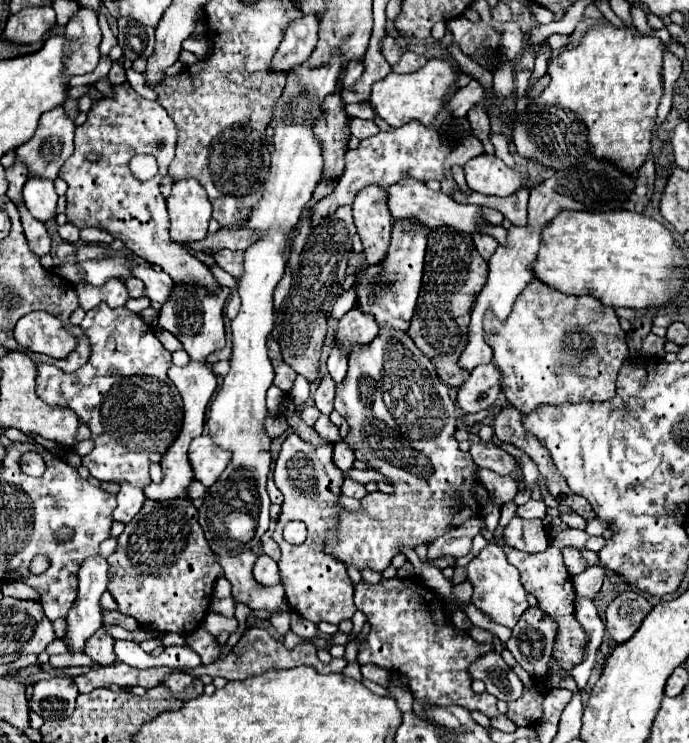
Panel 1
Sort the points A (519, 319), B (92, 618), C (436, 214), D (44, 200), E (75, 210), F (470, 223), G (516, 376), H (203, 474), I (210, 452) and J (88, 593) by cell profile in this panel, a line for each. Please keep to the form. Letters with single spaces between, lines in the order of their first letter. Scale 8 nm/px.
A G
B J
C F
D
E
H I

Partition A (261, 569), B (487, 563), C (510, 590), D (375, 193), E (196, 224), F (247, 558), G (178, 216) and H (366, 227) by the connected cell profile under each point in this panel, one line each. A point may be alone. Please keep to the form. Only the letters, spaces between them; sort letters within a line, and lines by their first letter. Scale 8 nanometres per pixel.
A
B C
D H
E G
F

